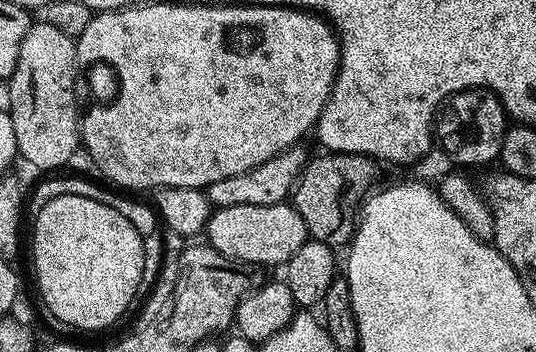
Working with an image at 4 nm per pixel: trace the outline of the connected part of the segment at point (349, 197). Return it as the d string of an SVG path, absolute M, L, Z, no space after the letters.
M323 152L320 155L320 158L312 162L310 159L304 165L293 187L293 205L314 241L338 248L342 242L343 245L350 243L355 233L357 211L365 195L372 189L371 181L375 178L377 162L366 154Z

